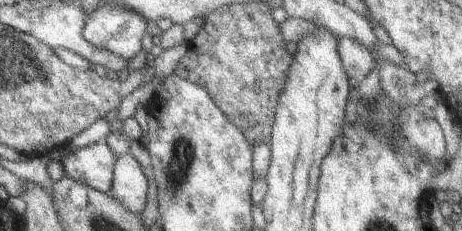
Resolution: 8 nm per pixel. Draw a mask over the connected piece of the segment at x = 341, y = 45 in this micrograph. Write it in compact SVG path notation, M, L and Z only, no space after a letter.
M347 36L338 38L337 54L346 77L356 84L360 83L374 66L369 50Z

